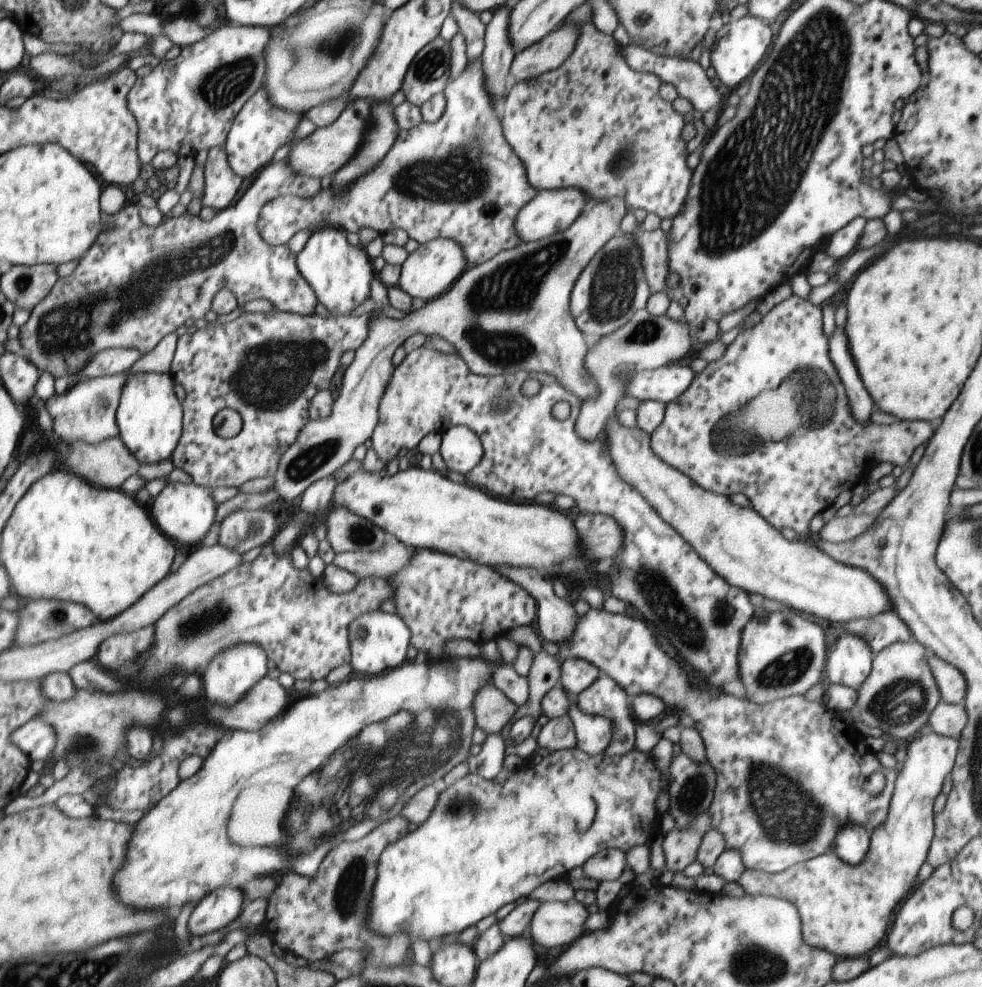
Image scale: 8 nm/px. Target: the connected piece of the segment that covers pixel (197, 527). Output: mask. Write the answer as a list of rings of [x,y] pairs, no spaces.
[[[194,482],[167,484],[158,496],[151,500],[150,511],[159,528],[162,528],[167,536],[171,536],[181,549],[198,547],[218,520],[218,504],[211,494],[211,489]]]

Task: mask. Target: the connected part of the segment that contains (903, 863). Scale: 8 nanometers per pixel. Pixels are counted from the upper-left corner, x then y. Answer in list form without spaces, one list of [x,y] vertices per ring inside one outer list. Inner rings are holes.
[[[932,732],[917,734],[912,740],[906,742],[905,760],[899,770],[893,798],[890,799],[889,815],[883,824],[870,832],[869,851],[859,864],[845,864],[837,858],[833,852],[825,852],[823,856],[811,858],[803,864],[796,864],[776,873],[767,873],[751,869],[745,869],[735,880],[744,894],[765,895],[786,900],[798,909],[801,917],[802,936],[807,936],[812,948],[827,948],[826,952],[835,952],[835,956],[861,956],[863,952],[869,952],[885,934],[889,916],[897,902],[907,894],[911,888],[915,874],[919,866],[925,862],[929,842],[933,842],[933,800],[941,790],[941,784],[954,768],[954,760],[957,758],[958,740],[954,737],[939,736]]]

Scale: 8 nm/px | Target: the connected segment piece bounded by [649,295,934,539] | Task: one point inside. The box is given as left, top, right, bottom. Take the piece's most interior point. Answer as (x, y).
(721, 432)

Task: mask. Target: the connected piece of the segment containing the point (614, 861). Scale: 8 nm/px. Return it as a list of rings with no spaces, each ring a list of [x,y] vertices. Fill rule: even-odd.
[[[607,848],[582,864],[583,876],[597,883],[603,880],[617,880],[625,865],[626,854],[622,850]]]

